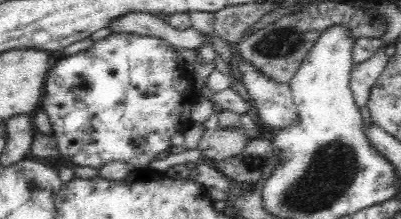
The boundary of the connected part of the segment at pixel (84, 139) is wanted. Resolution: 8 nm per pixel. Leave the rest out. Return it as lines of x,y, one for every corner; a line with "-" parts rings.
111,32
103,40
93,42
86,50
60,59
46,76
44,94
41,98
41,107
47,113
51,127
53,127
53,135
56,139
60,156
65,158
65,160
69,160
73,167
90,166
91,168
99,169
103,165
112,162
124,162
133,165
135,170
149,168
149,164
153,162
159,152
163,152
172,146
170,143
171,136
175,132
182,133
193,123
190,119
191,106
199,101
199,93
192,85
191,72
187,69
181,69
181,65
177,65
176,52
176,48
173,48
171,44
159,36
141,36
137,32

